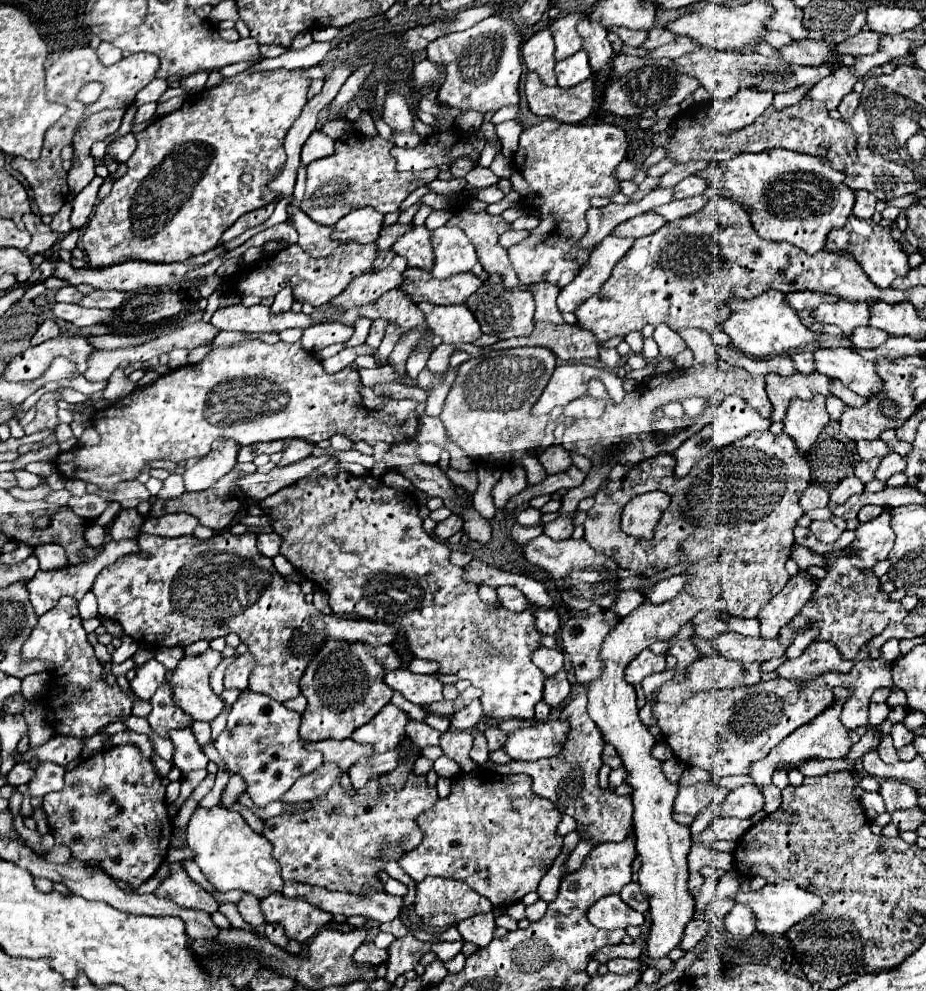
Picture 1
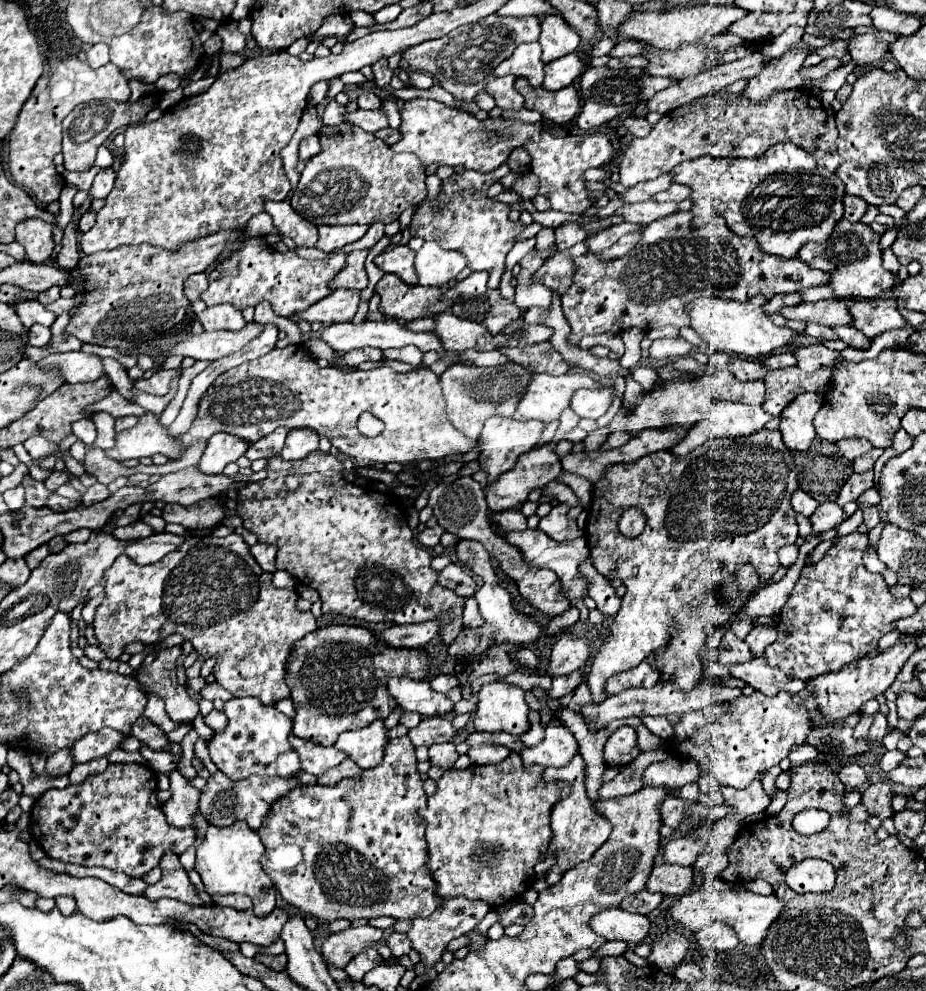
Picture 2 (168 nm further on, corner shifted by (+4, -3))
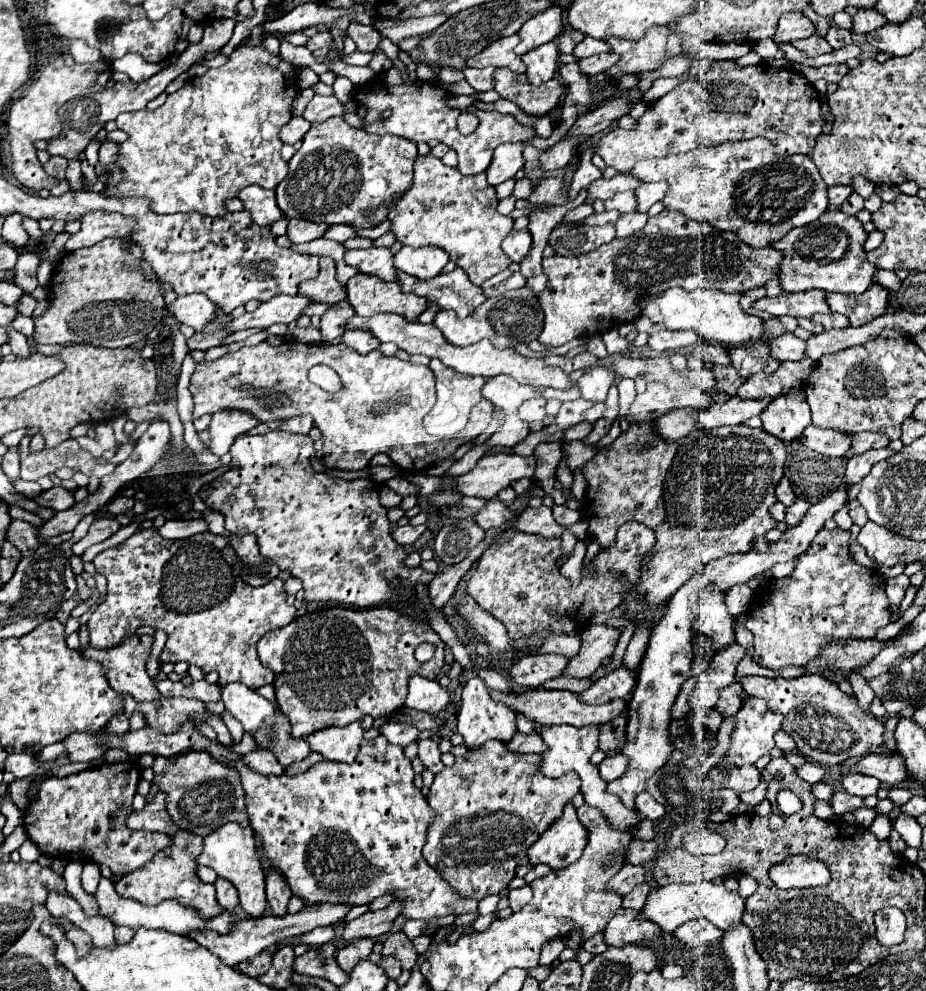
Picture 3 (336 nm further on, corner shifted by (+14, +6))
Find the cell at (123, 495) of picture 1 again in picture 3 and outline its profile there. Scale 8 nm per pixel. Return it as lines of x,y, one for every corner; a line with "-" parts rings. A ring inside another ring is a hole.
53,487
49,491
43,491
37,499
35,499
41,507
49,507
53,511
61,511
67,509
75,503
73,499
73,491
67,491
65,487

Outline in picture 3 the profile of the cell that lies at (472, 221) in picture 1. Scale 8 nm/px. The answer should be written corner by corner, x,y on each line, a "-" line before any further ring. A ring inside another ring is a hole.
429,153
417,159
413,187
395,203
395,209
389,211
391,231
395,231
397,241
403,245
435,245
445,249
451,261
465,269
471,283
481,285
511,263
501,251
501,241
511,233
513,217
497,213
497,203
499,197
487,183
485,173
461,175
457,167
447,167

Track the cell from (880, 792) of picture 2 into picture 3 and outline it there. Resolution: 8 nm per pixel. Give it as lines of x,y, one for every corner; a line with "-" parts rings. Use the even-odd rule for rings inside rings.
837,791
829,803
833,805
833,811
837,811
837,815
843,815
847,811
861,809
863,801
865,799
857,799
857,795
849,795
847,791

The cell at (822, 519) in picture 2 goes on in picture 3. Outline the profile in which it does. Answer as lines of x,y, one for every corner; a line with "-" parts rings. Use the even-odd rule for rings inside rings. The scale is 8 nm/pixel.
799,499
799,501
795,501
791,507
787,507
787,517
785,517
785,523
787,525
797,525
797,523
801,523
801,519
805,517
805,513
809,511
809,507
811,507
811,503
809,501
805,501
805,499

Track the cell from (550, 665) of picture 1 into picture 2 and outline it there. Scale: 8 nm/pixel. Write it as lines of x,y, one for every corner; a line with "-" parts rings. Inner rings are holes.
519,648
515,652
515,660
521,664
521,666
527,666
527,668
539,668
539,658
529,650
529,648

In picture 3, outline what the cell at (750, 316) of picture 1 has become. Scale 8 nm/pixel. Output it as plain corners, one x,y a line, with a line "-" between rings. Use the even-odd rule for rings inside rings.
673,287
673,289
663,291
657,297
641,299
641,313
651,317
655,323
665,325
671,331
693,329
705,341
713,345
721,343
725,347
733,347
733,345
745,345
751,341
759,341
765,331
763,319
745,313
739,305
739,299
741,299
739,293
723,293
717,289
685,291
681,287

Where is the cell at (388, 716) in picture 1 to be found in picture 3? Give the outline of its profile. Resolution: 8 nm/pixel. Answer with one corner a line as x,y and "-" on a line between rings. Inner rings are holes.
357,721
347,727
327,727
325,731
315,731
313,735
305,737
305,741
309,741
311,751
325,755
325,759
329,761
353,763
357,757
363,733
365,729
361,727
361,721

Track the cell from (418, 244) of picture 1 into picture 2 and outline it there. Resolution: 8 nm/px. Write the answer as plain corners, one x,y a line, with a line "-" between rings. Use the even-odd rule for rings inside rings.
395,246
393,250
387,250
381,256
377,256
373,262
385,274
395,274
405,284
415,286
417,284
417,276
415,276
413,260
415,260
415,252
409,246

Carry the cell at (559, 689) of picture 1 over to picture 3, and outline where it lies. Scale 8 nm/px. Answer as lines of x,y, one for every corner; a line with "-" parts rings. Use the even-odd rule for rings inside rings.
589,625
583,633
583,645
575,657
569,659
565,667
565,675
585,679
597,667
605,657
611,657
617,645
617,639
621,635
619,629
611,629
607,625

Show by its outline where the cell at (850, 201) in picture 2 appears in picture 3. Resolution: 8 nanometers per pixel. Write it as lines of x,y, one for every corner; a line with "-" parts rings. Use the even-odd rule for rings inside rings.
837,185
837,187
829,187
829,205
833,207
833,209
839,209
845,201
847,201
847,197
853,193
853,189
851,187
845,187
845,185

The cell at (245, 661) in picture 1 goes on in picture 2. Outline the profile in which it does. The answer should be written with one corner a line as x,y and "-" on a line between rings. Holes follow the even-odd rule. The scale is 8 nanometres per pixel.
209,682
201,692
201,698
205,698
205,700
223,700
223,702
227,702
227,700
231,700
233,696
231,696
231,692
227,692
225,688
221,688
217,682

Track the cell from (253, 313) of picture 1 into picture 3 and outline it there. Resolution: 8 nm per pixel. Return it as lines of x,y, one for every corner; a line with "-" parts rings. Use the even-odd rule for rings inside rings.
193,293
173,301
173,315
179,323
189,325
199,333
207,323
217,319
217,305
207,295

